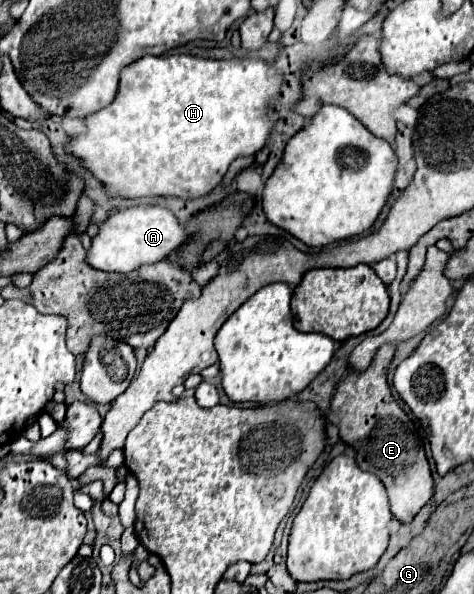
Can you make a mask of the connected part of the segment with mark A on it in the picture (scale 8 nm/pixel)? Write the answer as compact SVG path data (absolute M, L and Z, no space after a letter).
M131 206L127 210L111 214L91 240L85 262L103 272L131 272L143 264L155 264L169 256L171 250L187 240L185 228L177 218L161 206Z

